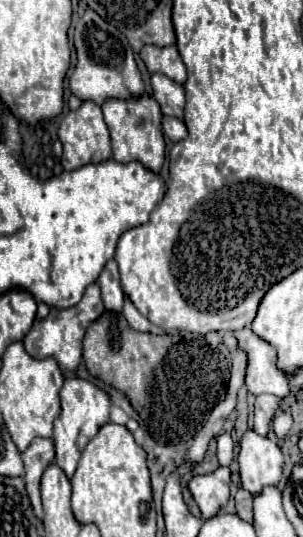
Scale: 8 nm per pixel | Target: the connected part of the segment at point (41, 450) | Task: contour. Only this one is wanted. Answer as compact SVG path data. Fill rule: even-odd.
M34 439L32 445L22 453L22 461L26 467L26 491L32 501L34 513L38 519L42 519L42 503L40 503L40 479L46 467L54 461L54 443L52 439Z

